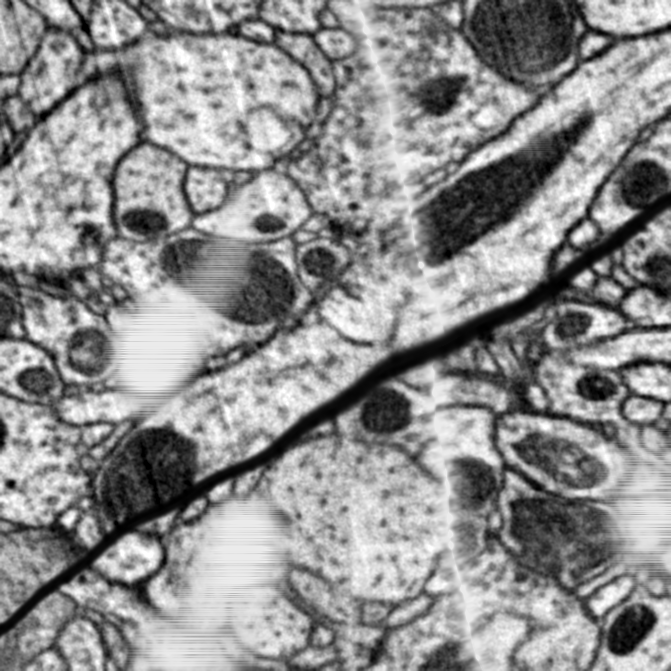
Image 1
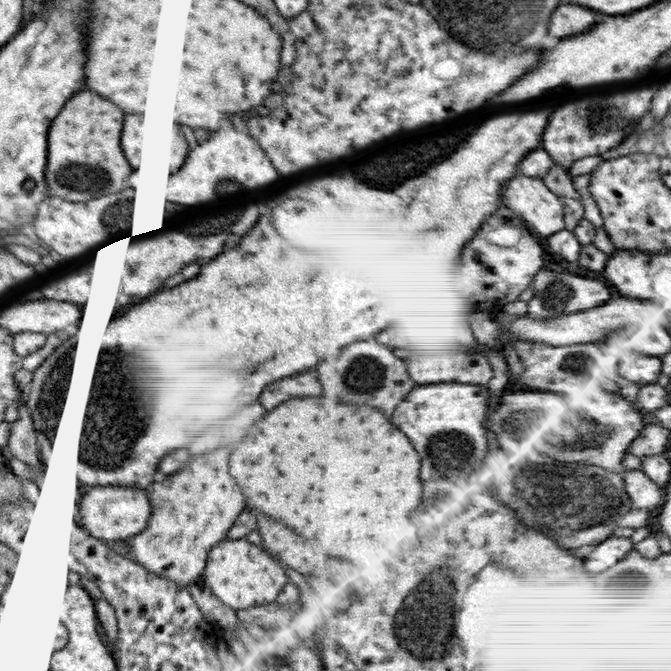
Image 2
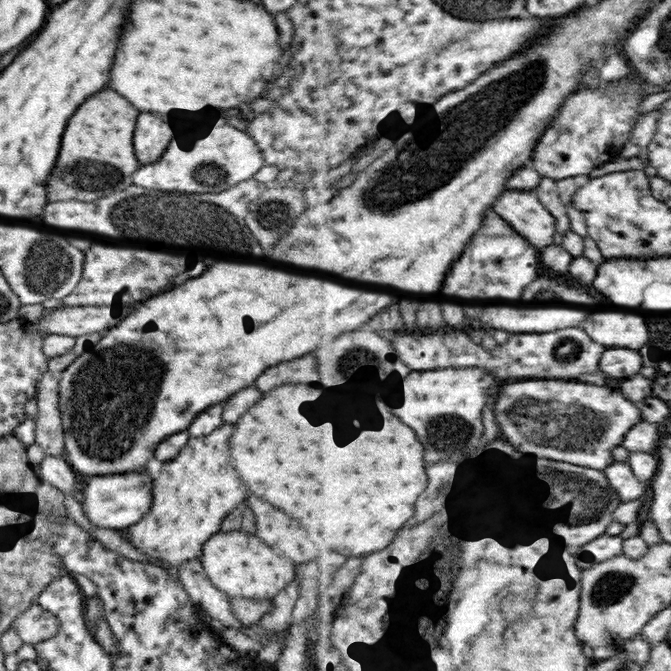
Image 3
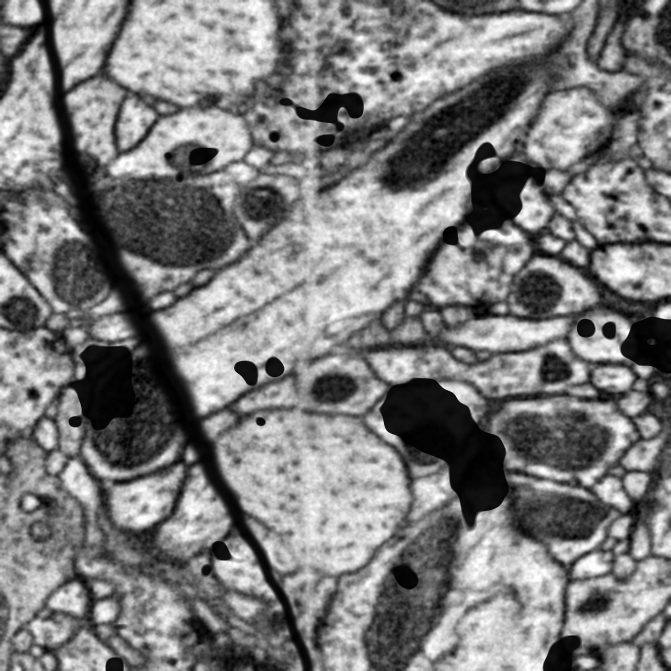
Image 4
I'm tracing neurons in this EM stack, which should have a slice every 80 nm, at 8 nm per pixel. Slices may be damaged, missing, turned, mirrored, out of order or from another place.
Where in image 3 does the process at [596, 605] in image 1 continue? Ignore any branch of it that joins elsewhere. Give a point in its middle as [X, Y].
[605, 548]

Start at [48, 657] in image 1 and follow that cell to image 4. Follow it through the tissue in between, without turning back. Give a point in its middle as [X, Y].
[49, 629]

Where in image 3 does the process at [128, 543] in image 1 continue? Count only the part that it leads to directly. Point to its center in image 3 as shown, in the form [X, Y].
[117, 501]

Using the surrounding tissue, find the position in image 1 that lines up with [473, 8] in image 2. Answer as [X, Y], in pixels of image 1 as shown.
[510, 34]

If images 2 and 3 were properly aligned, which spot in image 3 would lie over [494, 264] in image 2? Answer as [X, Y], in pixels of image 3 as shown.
[486, 283]

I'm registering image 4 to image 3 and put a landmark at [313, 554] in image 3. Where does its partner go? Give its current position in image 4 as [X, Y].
[297, 568]

